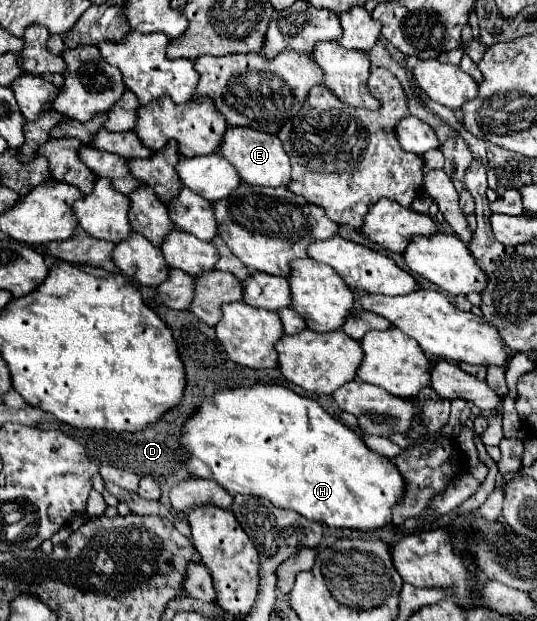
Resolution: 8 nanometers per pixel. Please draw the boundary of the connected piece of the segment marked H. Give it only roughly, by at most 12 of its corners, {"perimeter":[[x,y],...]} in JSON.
{"perimeter":[[282,385],[220,389],[188,473],[334,529],[388,521],[384,455]]}

